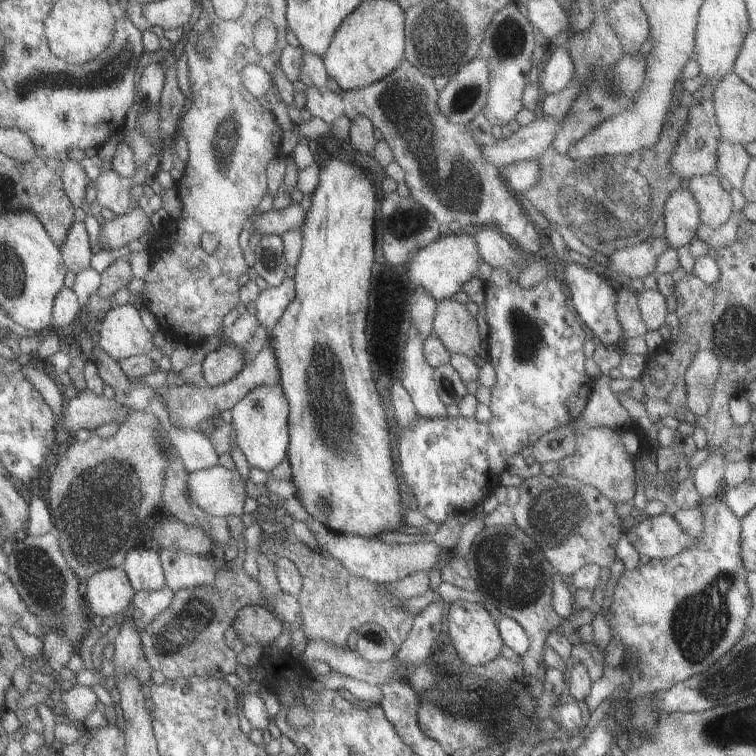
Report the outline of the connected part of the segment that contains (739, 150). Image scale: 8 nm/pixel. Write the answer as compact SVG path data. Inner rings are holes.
M722 138L716 144L716 168L714 175L719 181L728 182L734 189L741 191L743 179L752 162L750 154L742 144L734 144Z

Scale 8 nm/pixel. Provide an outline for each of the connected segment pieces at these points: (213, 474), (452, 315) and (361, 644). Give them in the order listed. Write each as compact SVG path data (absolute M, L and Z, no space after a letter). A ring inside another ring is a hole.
M217 465L190 474L190 498L215 517L244 516L248 486L238 470Z
M453 297L437 302L431 333L450 354L478 358L481 340L477 321L468 308Z
M365 623L356 628L354 632L356 632L356 642L352 650L360 658L370 663L378 663L395 657L397 650L394 644L378 624Z

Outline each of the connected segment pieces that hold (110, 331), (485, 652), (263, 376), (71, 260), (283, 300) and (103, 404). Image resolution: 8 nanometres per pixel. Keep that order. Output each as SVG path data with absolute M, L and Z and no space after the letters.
M122 305L115 307L103 321L100 346L116 360L128 359L150 354L156 348L156 334L144 324L135 305Z
M465 599L450 602L447 622L448 638L463 663L482 666L501 655L504 642L498 633L497 622L481 603Z
M271 333L268 336L266 346L264 346L258 358L252 364L249 364L247 368L244 368L244 371L240 372L240 375L236 376L236 379L232 380L231 383L220 387L212 387L208 384L205 386L190 385L189 383L170 386L163 398L167 404L172 423L176 424L178 428L194 428L199 430L200 424L203 424L204 420L208 420L208 418L215 419L225 410L231 410L238 402L244 400L250 392L256 390L256 388L281 384L282 372L278 363L276 348L272 346L274 344L272 337L273 334Z
M76 222L67 238L67 243L62 247L64 264L70 272L78 275L89 270L92 266L92 240L84 222Z
M292 278L284 280L280 287L269 287L264 290L256 302L261 325L273 332L283 319L284 312L295 301L295 296L295 281Z
M90 389L82 391L76 398L65 401L62 420L56 426L56 448L82 429L94 432L113 420L119 424L126 422L128 416L130 408L118 404L114 397L98 396Z

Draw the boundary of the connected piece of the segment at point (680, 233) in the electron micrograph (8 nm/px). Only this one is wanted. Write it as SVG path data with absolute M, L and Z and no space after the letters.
M678 189L666 200L662 217L665 224L664 240L668 249L679 249L690 243L700 224L698 204L688 190Z

